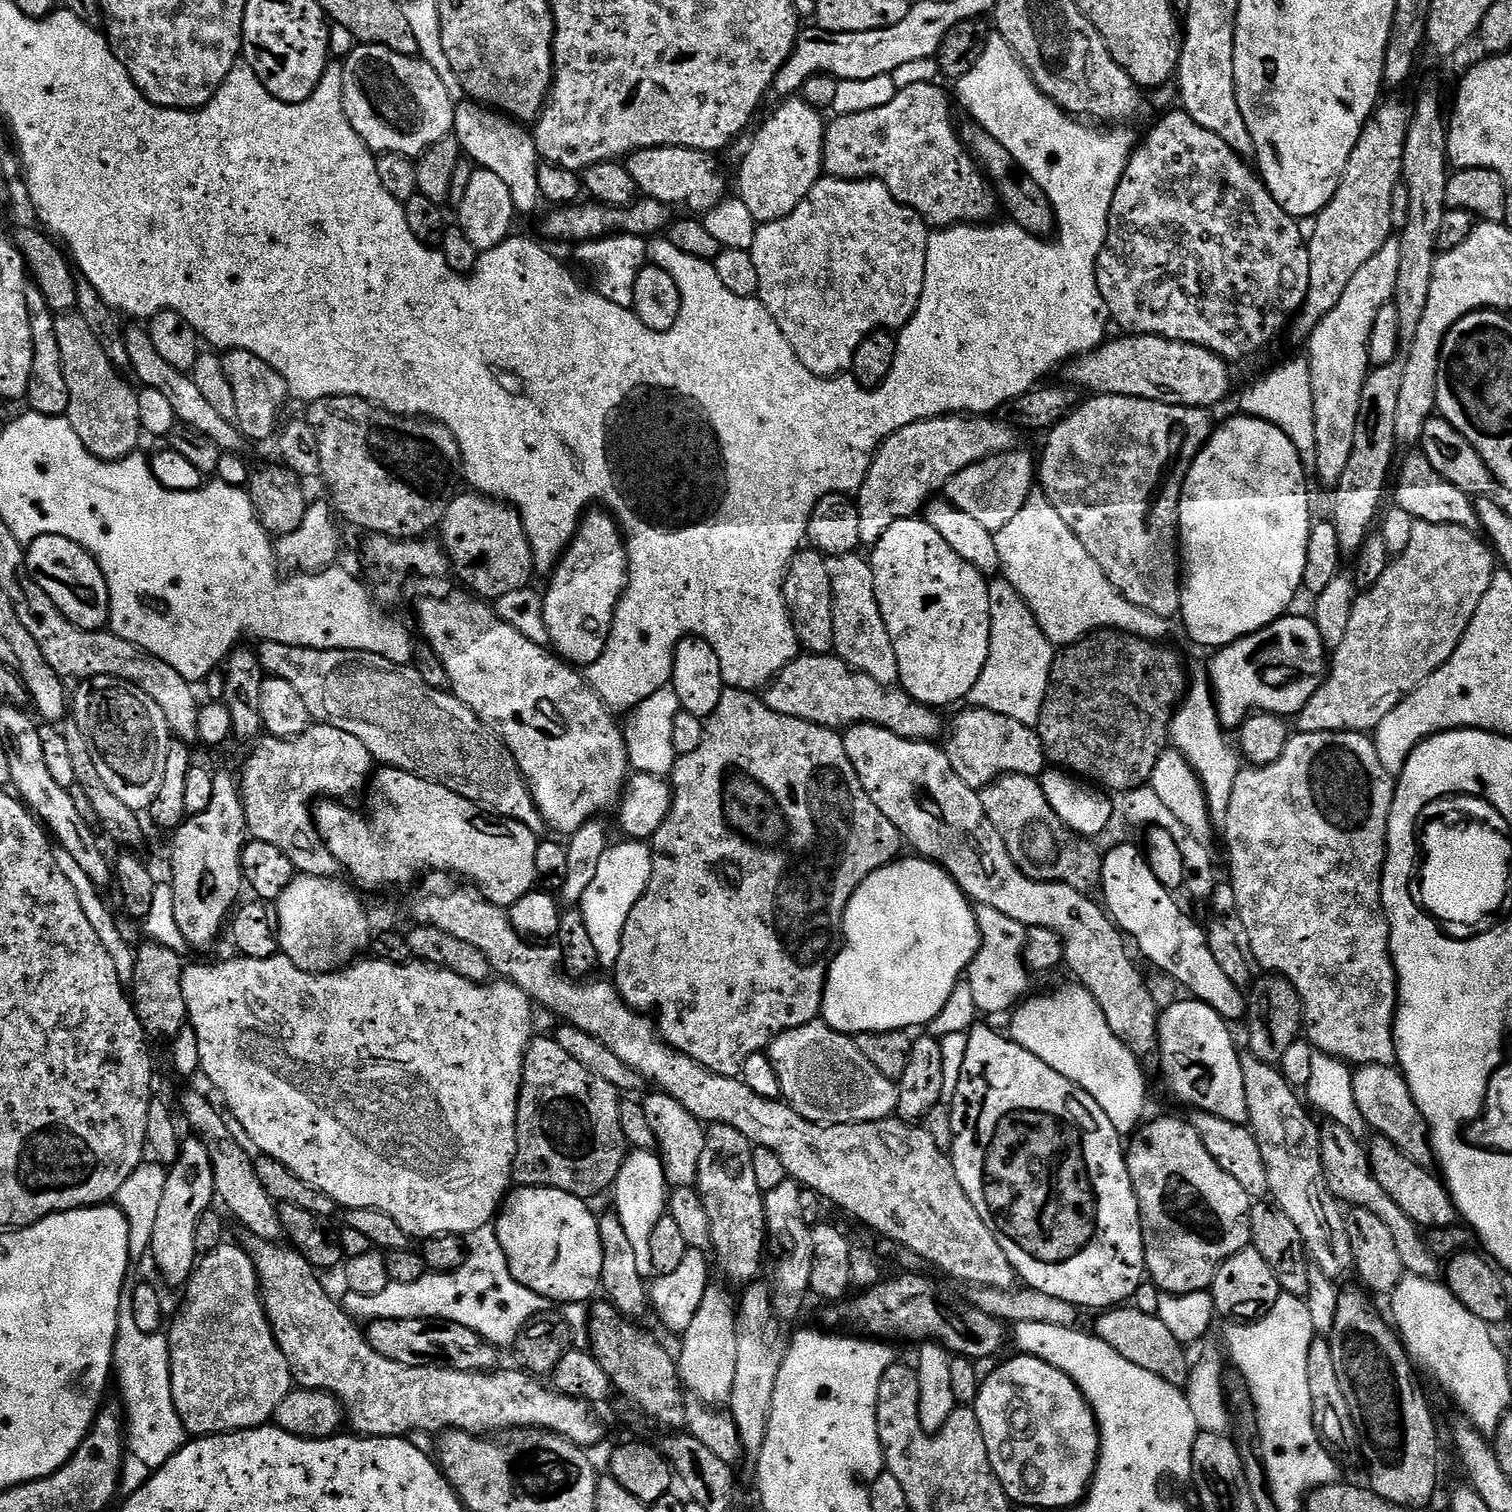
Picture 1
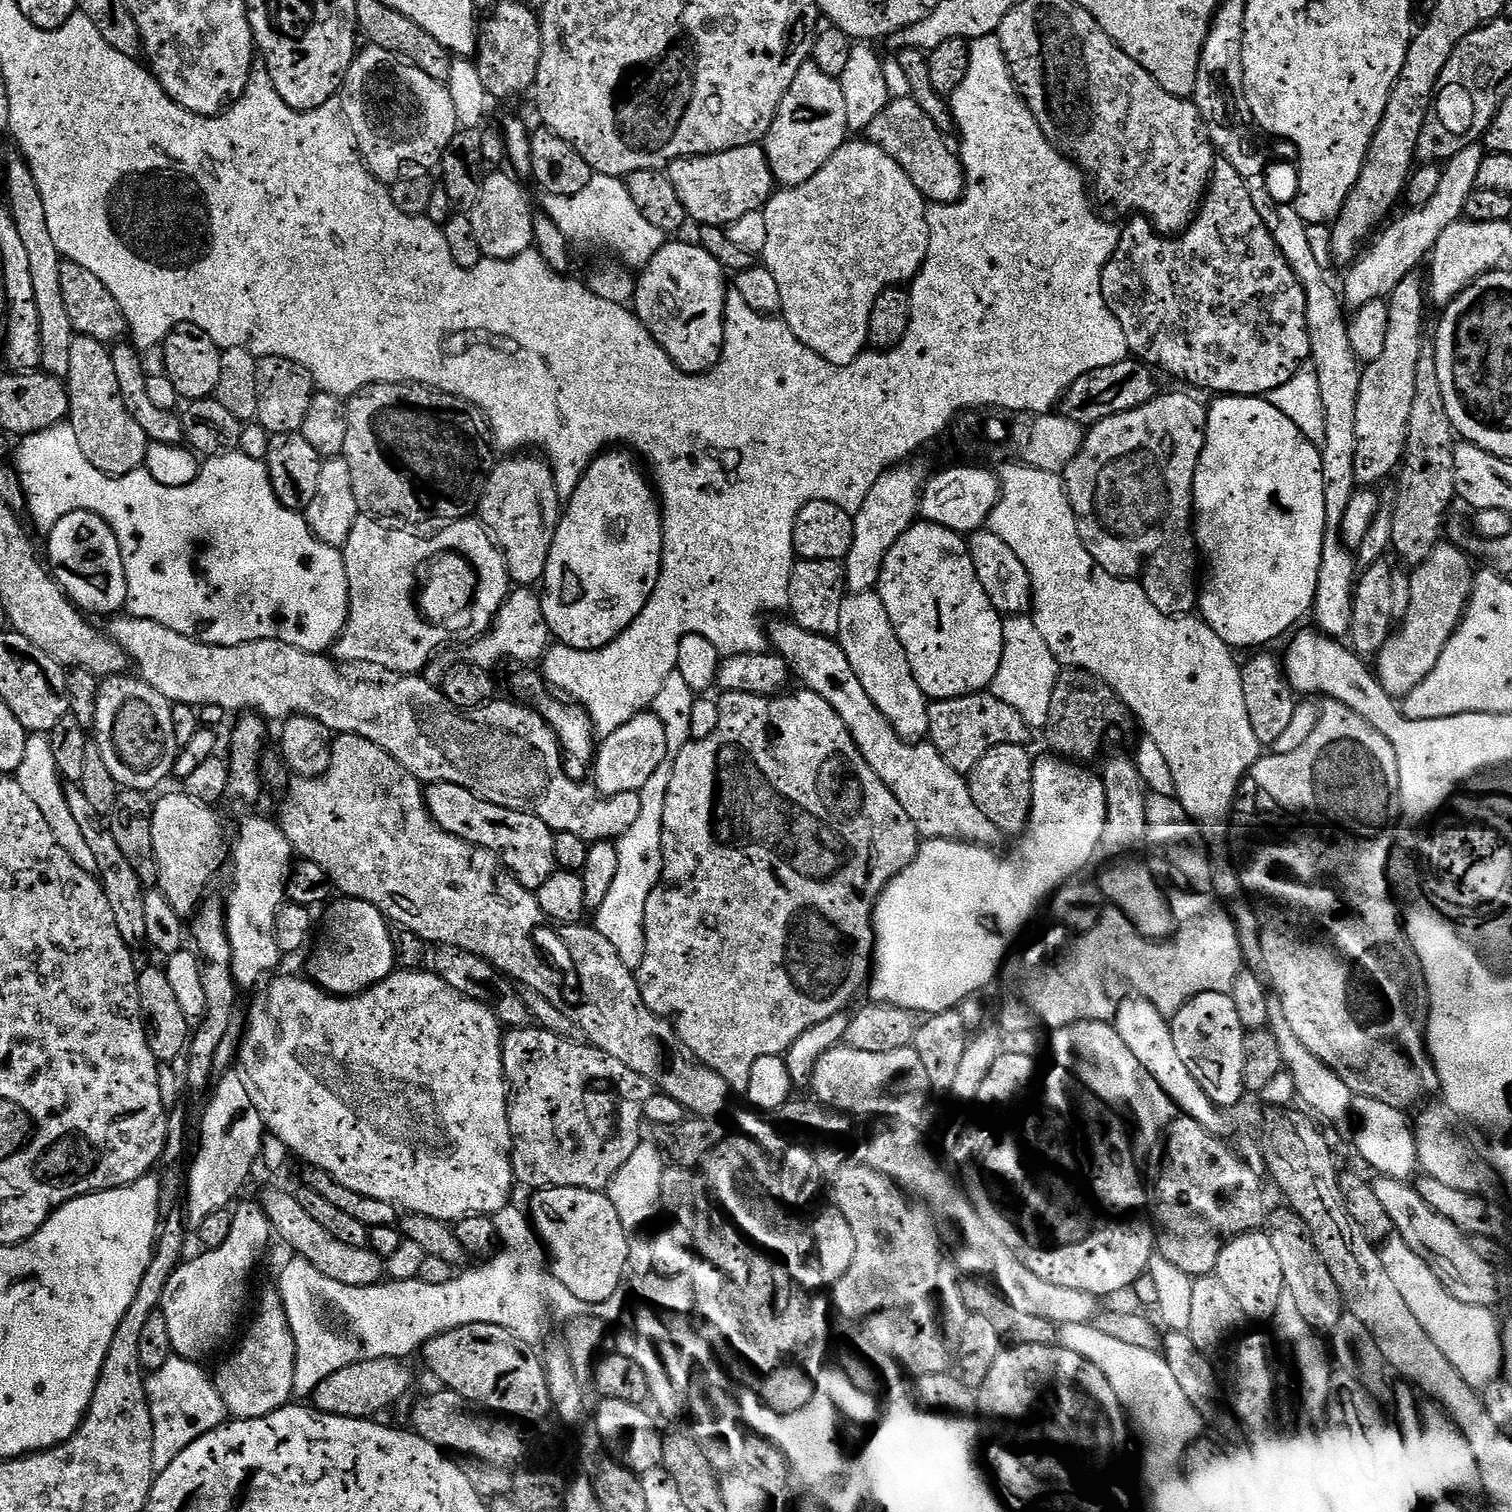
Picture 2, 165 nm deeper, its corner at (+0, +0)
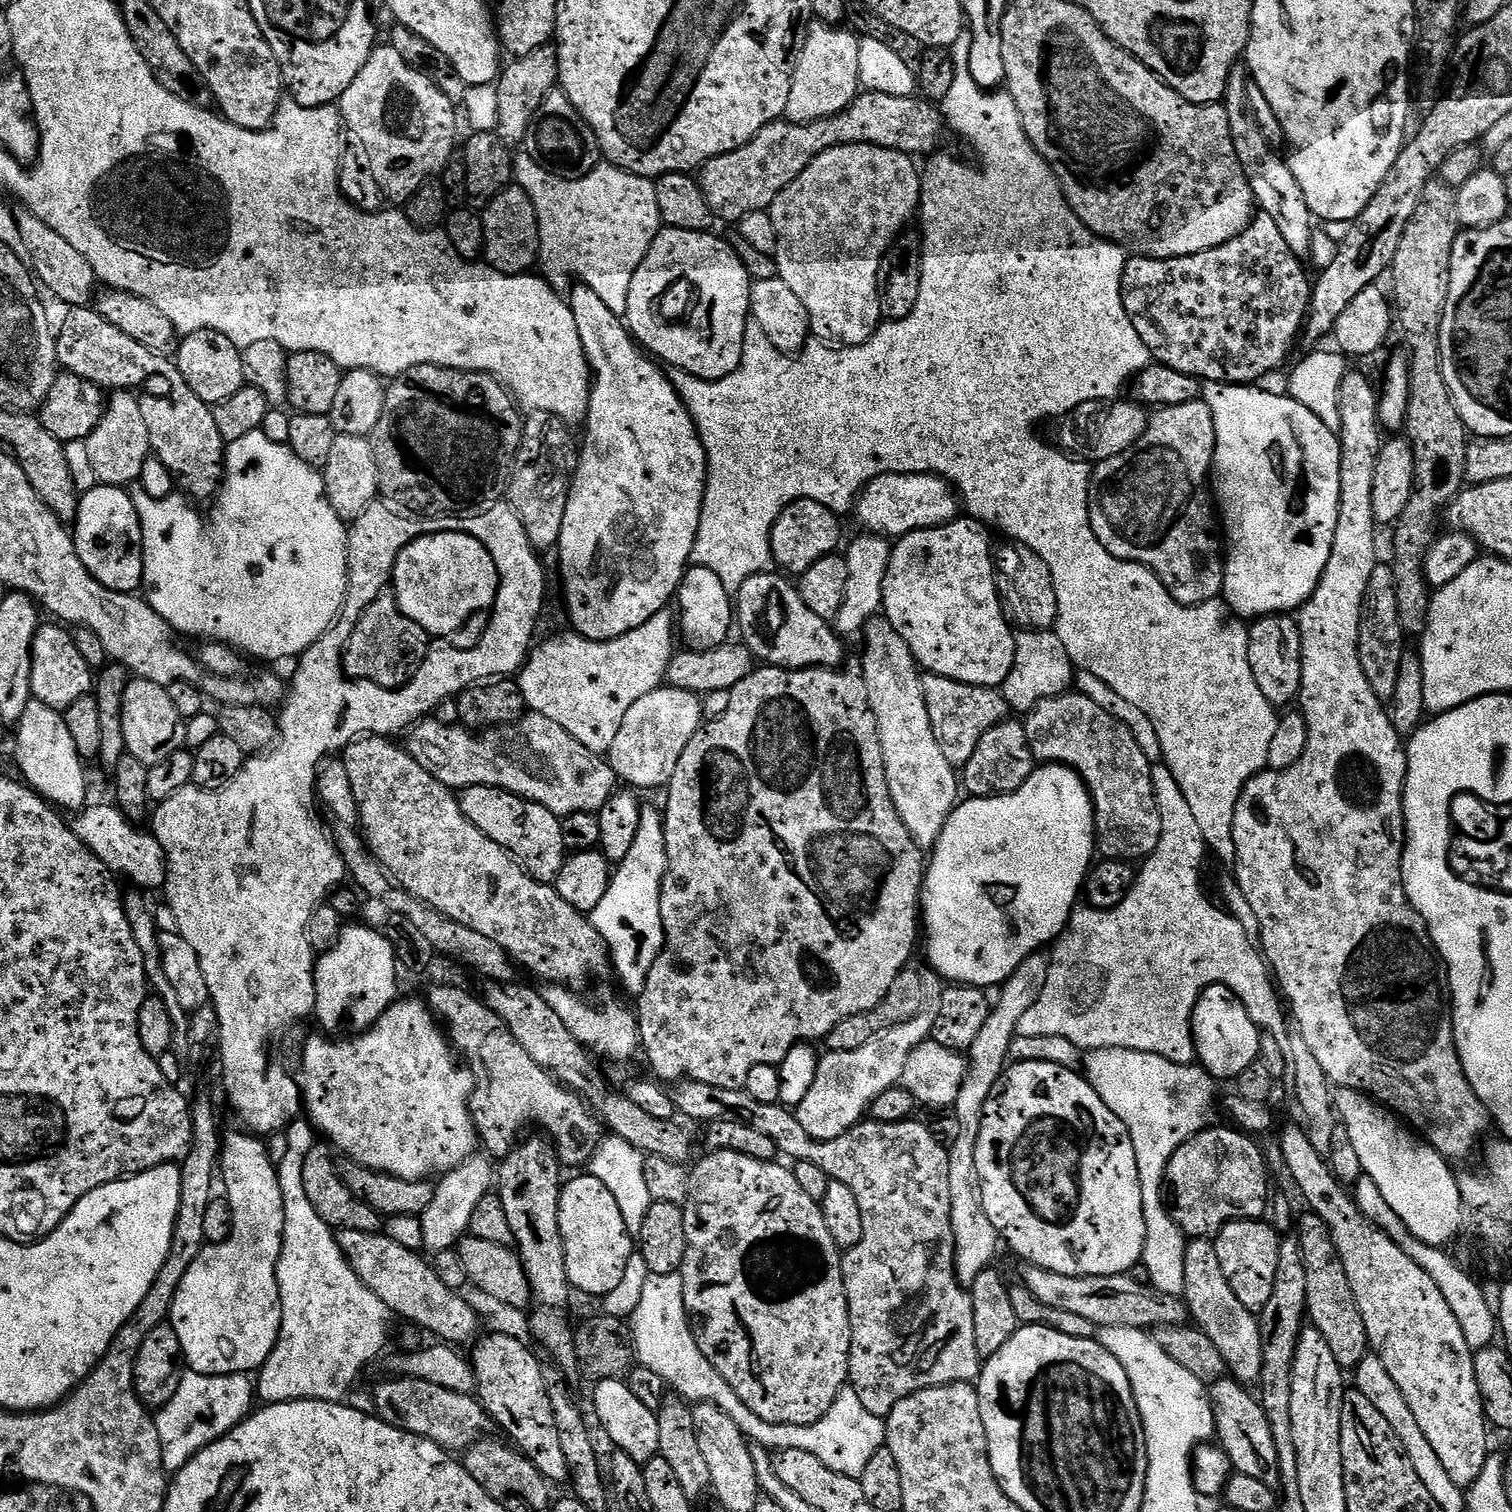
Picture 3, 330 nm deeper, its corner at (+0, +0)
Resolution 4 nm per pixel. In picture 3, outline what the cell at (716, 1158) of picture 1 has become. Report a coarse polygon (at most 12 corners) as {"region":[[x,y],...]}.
{"region":[[712,1150],[679,1273],[771,1424],[849,1383],[842,1250],[791,1167]]}

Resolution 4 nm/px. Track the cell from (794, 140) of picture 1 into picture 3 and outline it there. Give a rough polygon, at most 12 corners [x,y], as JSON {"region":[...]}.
{"region":[[809,23],[784,116],[809,124],[861,91],[860,36]]}

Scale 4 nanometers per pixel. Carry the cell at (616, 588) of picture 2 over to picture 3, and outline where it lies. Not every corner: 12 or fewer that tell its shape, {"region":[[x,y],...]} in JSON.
{"region":[[590,286],[592,393],[560,531],[575,635],[665,611],[708,459],[669,373]]}

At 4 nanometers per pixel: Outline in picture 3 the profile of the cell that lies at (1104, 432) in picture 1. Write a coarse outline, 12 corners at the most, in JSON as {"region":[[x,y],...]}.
{"region":[[1204,399],[1092,468],[1094,534],[1183,604],[1224,590]]}

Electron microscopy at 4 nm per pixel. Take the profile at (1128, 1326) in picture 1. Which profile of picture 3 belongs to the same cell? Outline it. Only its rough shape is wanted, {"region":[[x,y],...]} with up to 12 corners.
{"region":[[1235,1378],[1211,1381],[1214,1436],[1233,1469],[1280,1483],[1266,1412]]}

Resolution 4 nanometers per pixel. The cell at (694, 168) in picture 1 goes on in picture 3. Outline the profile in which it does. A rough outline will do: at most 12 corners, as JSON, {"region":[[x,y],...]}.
{"region":[[861,91],[830,118],[767,124],[698,172],[713,217],[738,222],[826,150],[937,151],[941,109]]}

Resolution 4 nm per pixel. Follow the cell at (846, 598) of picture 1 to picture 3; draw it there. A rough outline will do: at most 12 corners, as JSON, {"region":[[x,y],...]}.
{"region":[[864,625],[862,675],[890,798],[935,845],[958,803],[902,634]]}

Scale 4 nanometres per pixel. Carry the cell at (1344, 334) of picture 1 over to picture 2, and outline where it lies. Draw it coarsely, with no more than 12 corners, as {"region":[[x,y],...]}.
{"region":[[1485,149],[1458,150],[1426,206],[1397,215],[1347,269],[1349,309],[1391,296],[1464,216]]}

